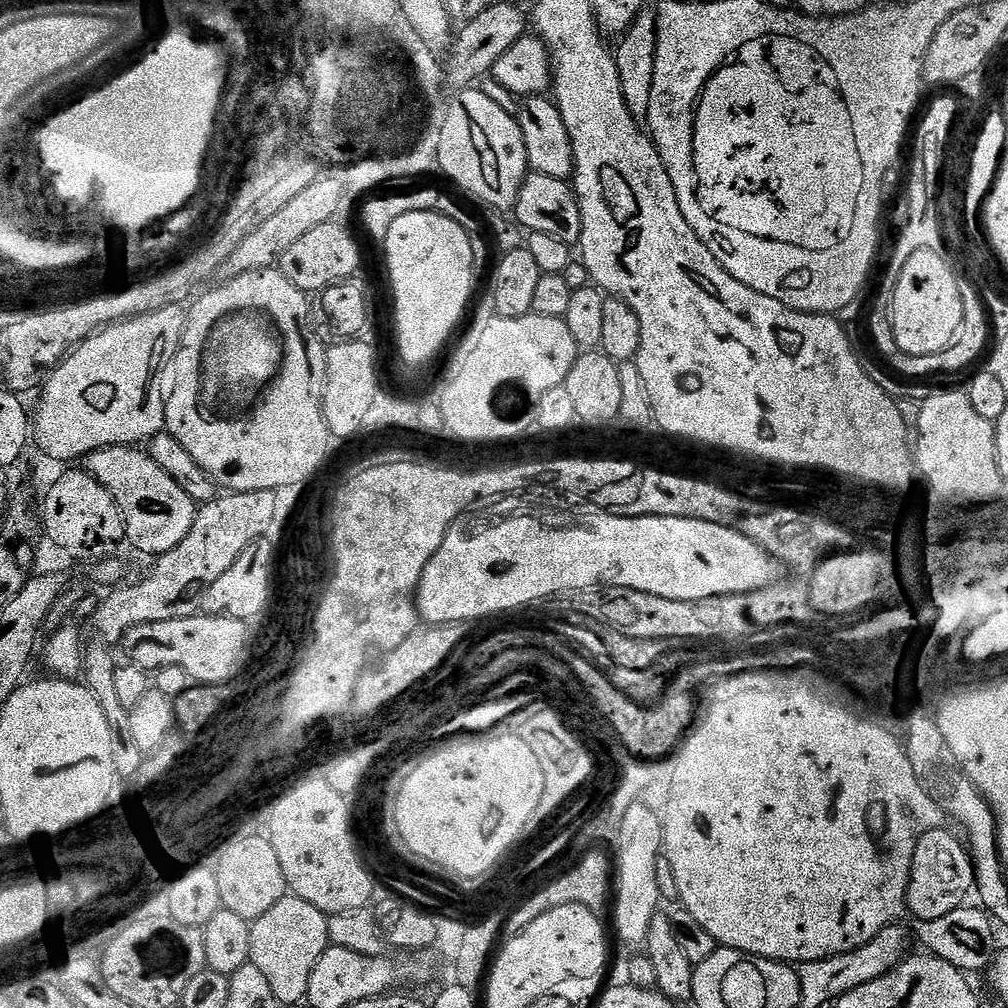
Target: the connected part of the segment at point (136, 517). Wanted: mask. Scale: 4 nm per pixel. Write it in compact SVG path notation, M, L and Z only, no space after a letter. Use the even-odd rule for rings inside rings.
M119 444L113 448L100 448L89 452L82 461L83 467L114 498L114 502L124 515L124 534L127 543L133 544L144 556L155 558L174 550L190 526L194 526L197 504L188 497L186 490L148 456L147 451L136 446Z

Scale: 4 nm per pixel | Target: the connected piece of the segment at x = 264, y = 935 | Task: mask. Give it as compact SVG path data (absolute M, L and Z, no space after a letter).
M286 894L262 918L251 921L250 962L266 977L274 998L282 1006L305 1003L310 986L310 974L318 966L318 958L330 947L328 916L318 906L310 906L302 898Z

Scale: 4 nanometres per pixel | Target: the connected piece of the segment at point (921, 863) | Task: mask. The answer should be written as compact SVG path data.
M942 827L922 832L914 850L906 908L909 913L913 912L917 916L916 920L920 922L945 918L951 911L965 907L967 900L964 899L968 895L971 897L974 892L976 875L967 847L955 831L948 831L947 827Z

